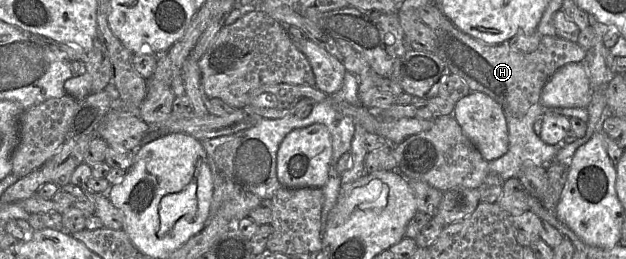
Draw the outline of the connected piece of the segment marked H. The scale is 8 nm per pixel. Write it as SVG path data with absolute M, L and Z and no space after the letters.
M442 16L440 24L432 30L435 40L434 53L444 62L448 71L467 83L472 92L489 96L503 111L517 118L523 117L531 106L540 103L544 86L557 70L567 64L583 62L586 57L586 51L577 42L558 36L542 36L537 49L531 53L517 51L508 42L496 46L487 45L457 29L445 16Z

